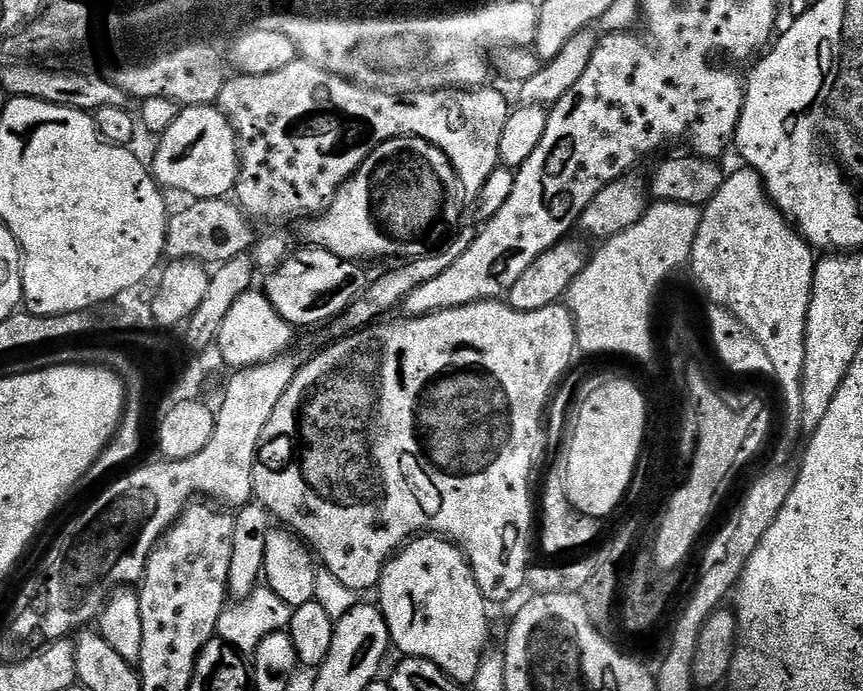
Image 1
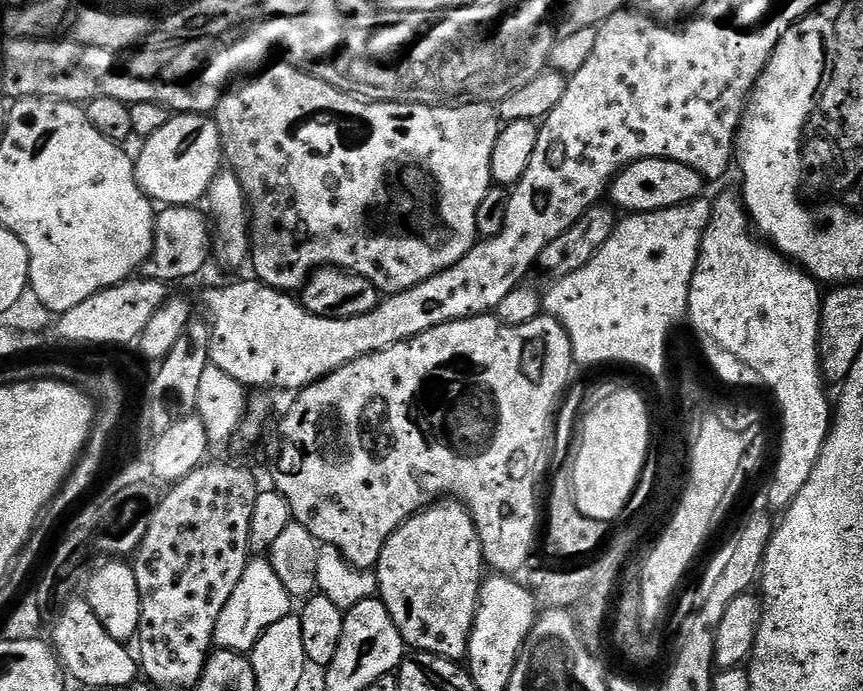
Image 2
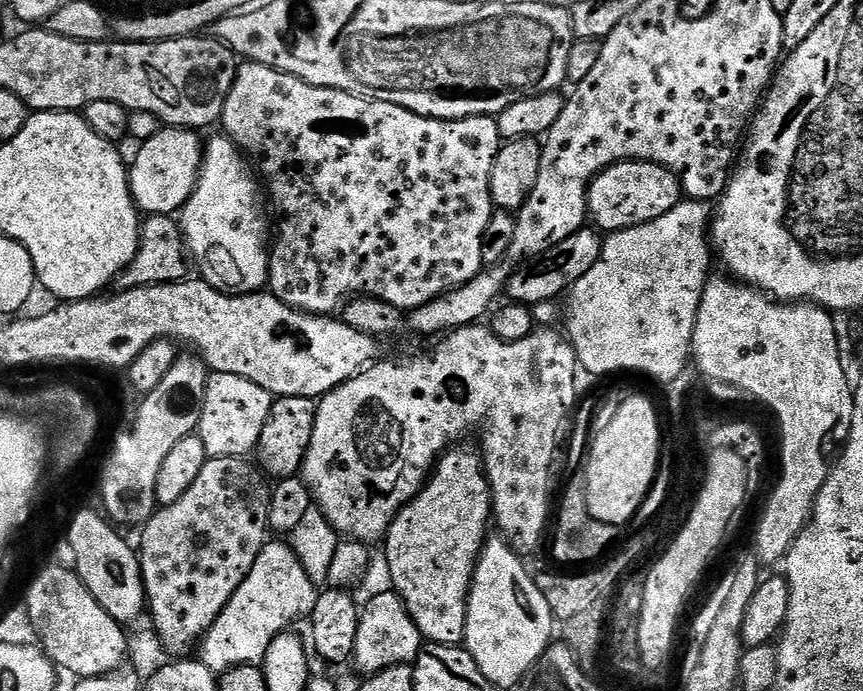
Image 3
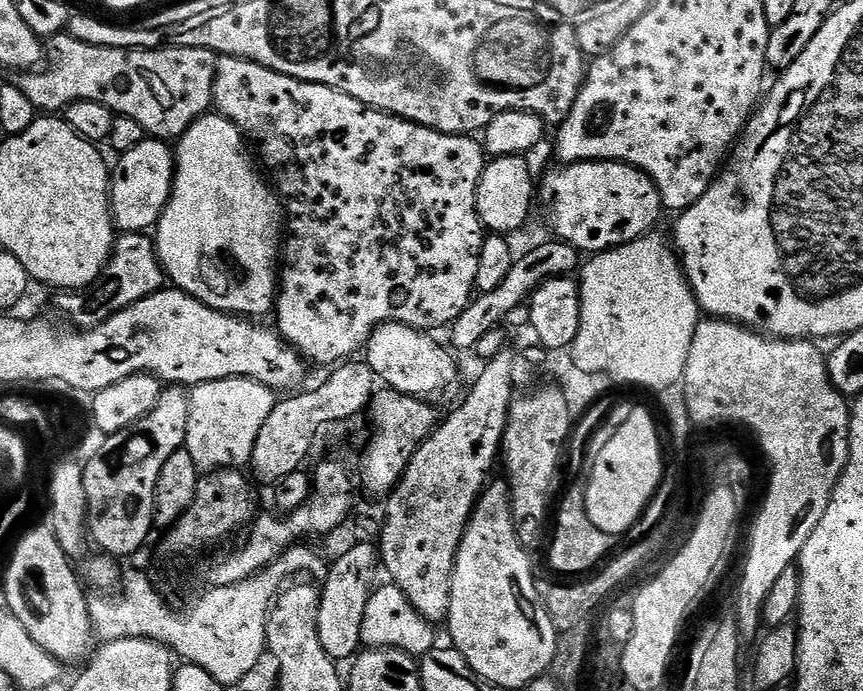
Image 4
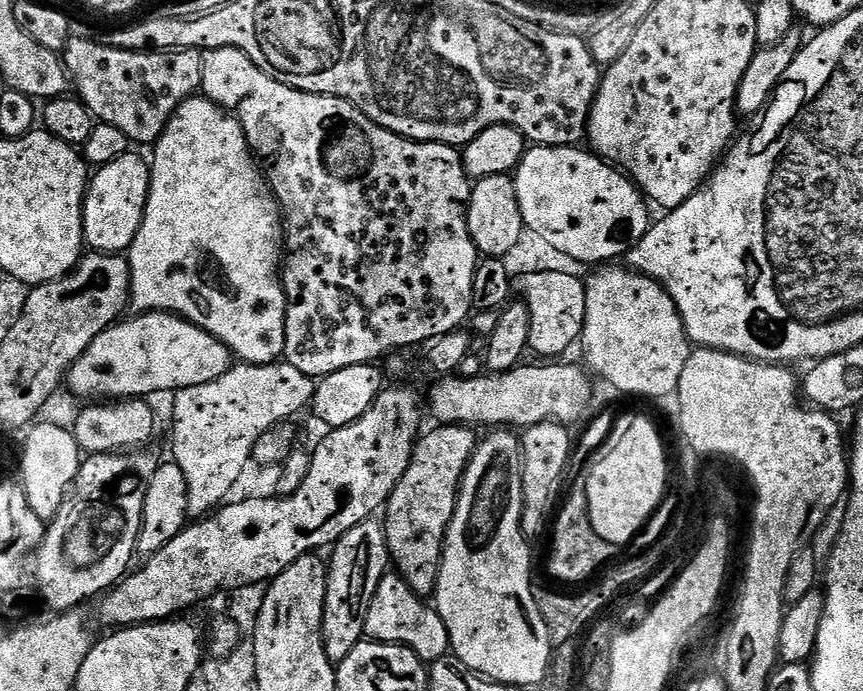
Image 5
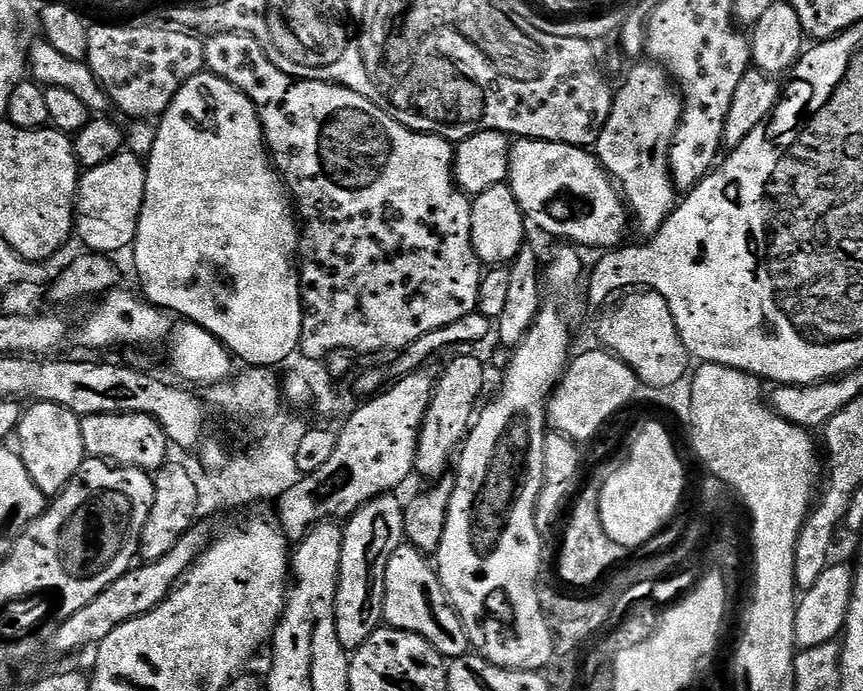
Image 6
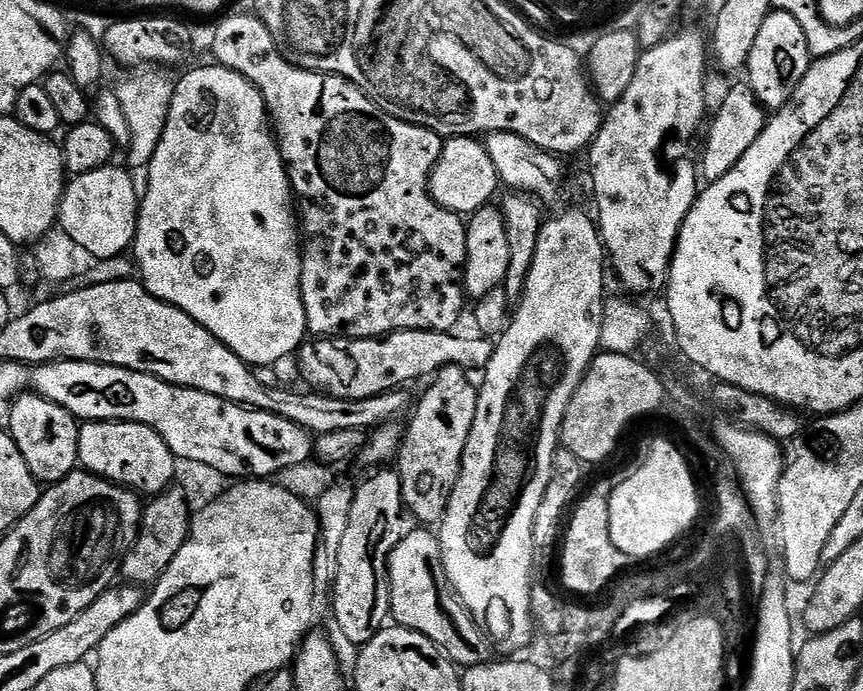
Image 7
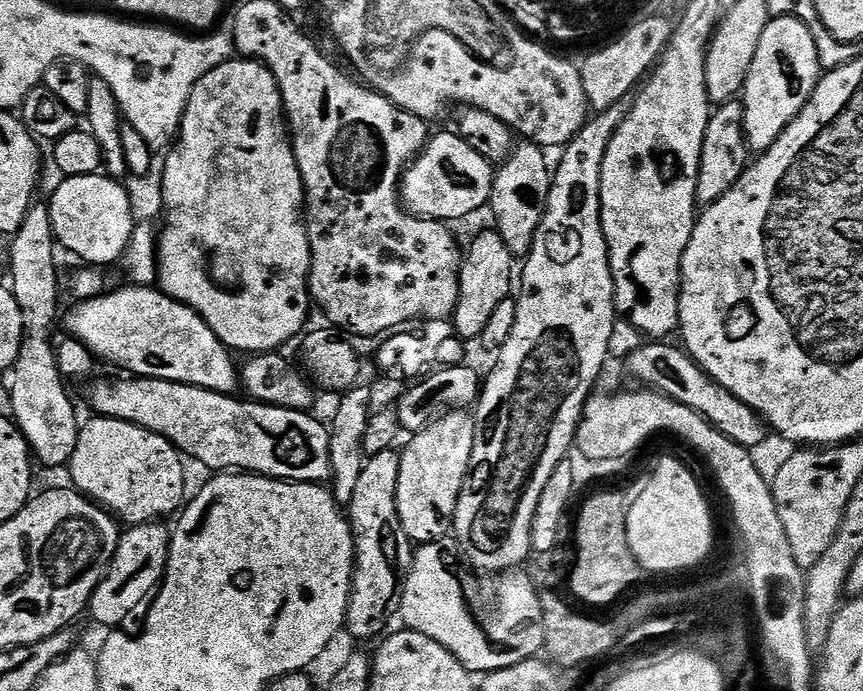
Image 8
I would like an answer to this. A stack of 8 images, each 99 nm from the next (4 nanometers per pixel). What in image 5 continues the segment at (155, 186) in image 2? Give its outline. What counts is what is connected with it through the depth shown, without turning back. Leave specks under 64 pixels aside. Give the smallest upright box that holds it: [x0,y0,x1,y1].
[84,150,152,253]

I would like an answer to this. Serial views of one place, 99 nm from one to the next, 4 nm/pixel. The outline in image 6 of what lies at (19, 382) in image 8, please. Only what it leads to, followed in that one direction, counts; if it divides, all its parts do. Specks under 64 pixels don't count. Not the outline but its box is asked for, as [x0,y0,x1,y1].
[18,402,86,497]

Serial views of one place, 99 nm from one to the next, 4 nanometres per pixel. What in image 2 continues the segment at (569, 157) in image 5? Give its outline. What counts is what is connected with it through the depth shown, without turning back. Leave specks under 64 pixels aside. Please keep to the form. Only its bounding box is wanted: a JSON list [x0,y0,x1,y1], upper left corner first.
[610,156,706,214]

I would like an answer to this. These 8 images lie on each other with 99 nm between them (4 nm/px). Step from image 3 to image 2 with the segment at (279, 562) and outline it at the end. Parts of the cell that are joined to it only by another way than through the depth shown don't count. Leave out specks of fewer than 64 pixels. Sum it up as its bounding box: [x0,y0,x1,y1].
[214,559,294,653]

